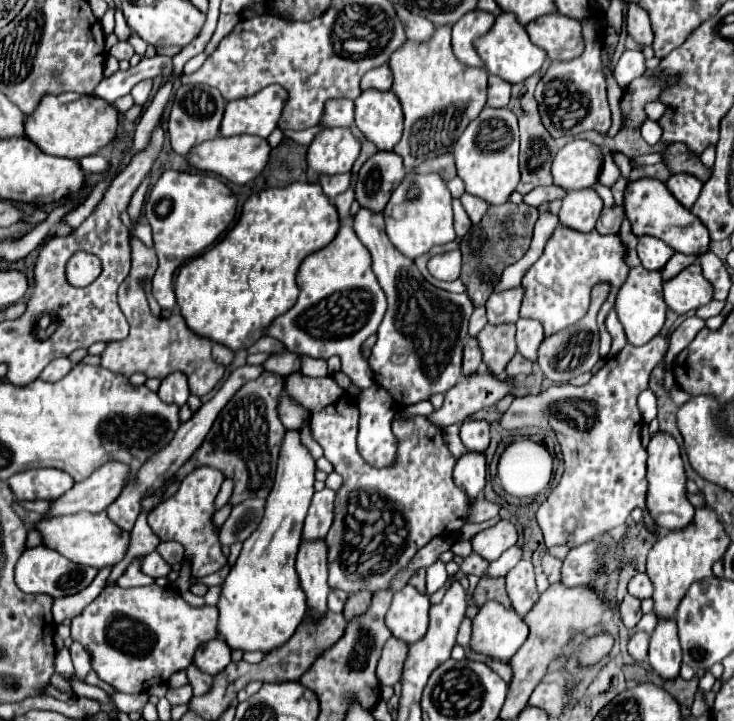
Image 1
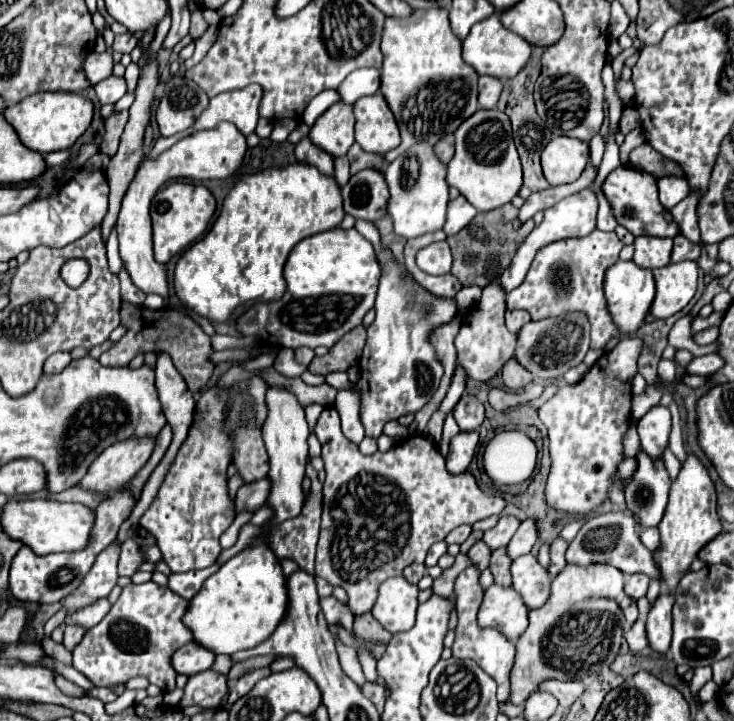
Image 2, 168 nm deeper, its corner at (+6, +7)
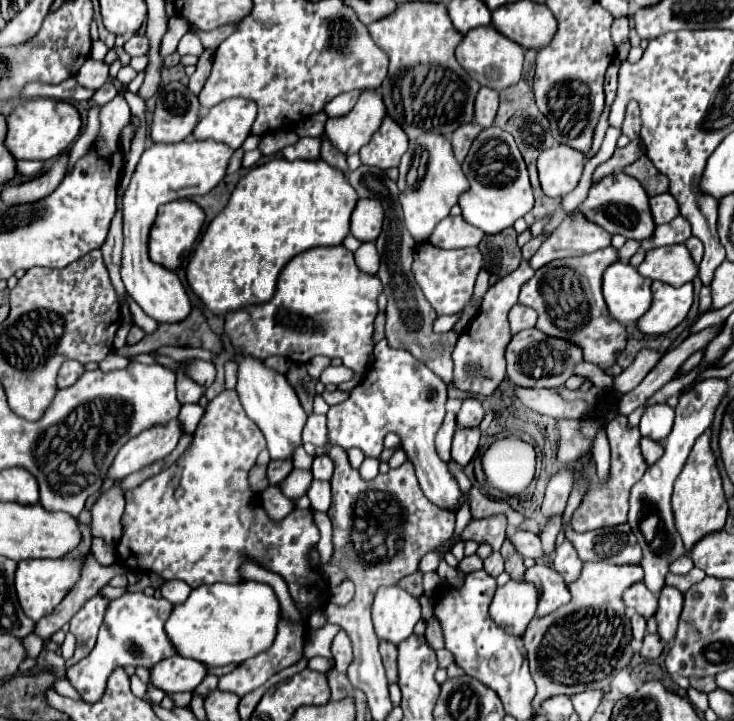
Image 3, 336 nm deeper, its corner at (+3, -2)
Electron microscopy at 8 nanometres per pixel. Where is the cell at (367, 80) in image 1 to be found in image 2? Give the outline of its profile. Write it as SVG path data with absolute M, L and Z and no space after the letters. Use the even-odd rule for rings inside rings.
M358 68L338 86L338 94L346 104L356 102L360 96L376 94L380 88L380 70L378 68Z

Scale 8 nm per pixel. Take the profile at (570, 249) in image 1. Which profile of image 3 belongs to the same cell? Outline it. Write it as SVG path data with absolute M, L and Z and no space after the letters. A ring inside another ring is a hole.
M613 247L595 251L591 255L551 261L547 267L541 267L531 277L531 281L523 285L523 291L519 295L519 303L533 307L539 313L539 331L549 337L557 337L571 345L577 345L583 351L583 359L603 371L617 363L617 357L627 345L625 327L609 315L601 295L603 271L613 261L617 261L617 249Z

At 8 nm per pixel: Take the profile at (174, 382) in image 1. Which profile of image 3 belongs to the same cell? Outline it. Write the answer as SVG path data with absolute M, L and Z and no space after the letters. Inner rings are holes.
M183 405L181 413L179 413L179 421L183 423L183 431L193 433L203 415L205 415L205 409L201 405Z

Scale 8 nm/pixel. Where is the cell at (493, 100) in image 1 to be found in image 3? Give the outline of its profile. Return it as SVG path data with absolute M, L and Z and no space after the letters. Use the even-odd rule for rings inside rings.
M481 87L475 97L475 123L479 123L481 127L491 127L497 115L497 107L499 107L497 91Z

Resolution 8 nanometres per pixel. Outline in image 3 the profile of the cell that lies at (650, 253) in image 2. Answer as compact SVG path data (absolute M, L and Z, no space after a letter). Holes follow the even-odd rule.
M669 245L647 251L645 261L639 265L639 273L647 279L657 279L673 287L681 287L693 281L697 275L697 265L685 245Z

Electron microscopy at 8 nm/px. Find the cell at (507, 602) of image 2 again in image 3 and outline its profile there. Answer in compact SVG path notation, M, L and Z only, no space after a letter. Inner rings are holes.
M507 581L503 587L497 587L491 603L491 619L511 631L511 635L523 635L529 621L535 617L539 593L531 581Z

